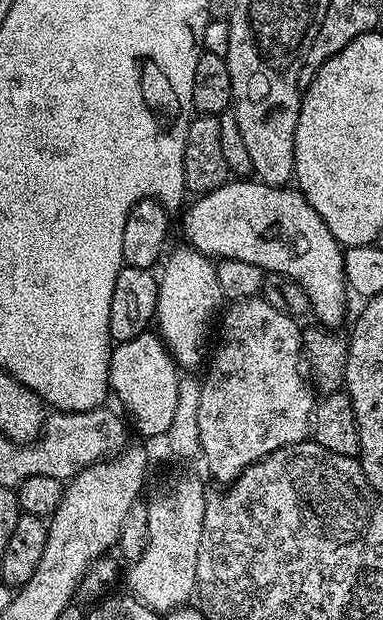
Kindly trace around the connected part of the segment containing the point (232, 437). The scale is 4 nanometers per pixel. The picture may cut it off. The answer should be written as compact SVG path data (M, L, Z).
M261 298L236 300L230 307L223 316L219 345L216 348L214 345L213 355L206 365L207 377L204 375L201 380L201 410L197 410L202 459L207 459L212 478L220 480L223 486L230 485L247 467L278 448L308 439L313 432L317 403L316 389L305 375L303 332L295 325L298 324L296 317L277 310L277 306L269 306L269 302Z

